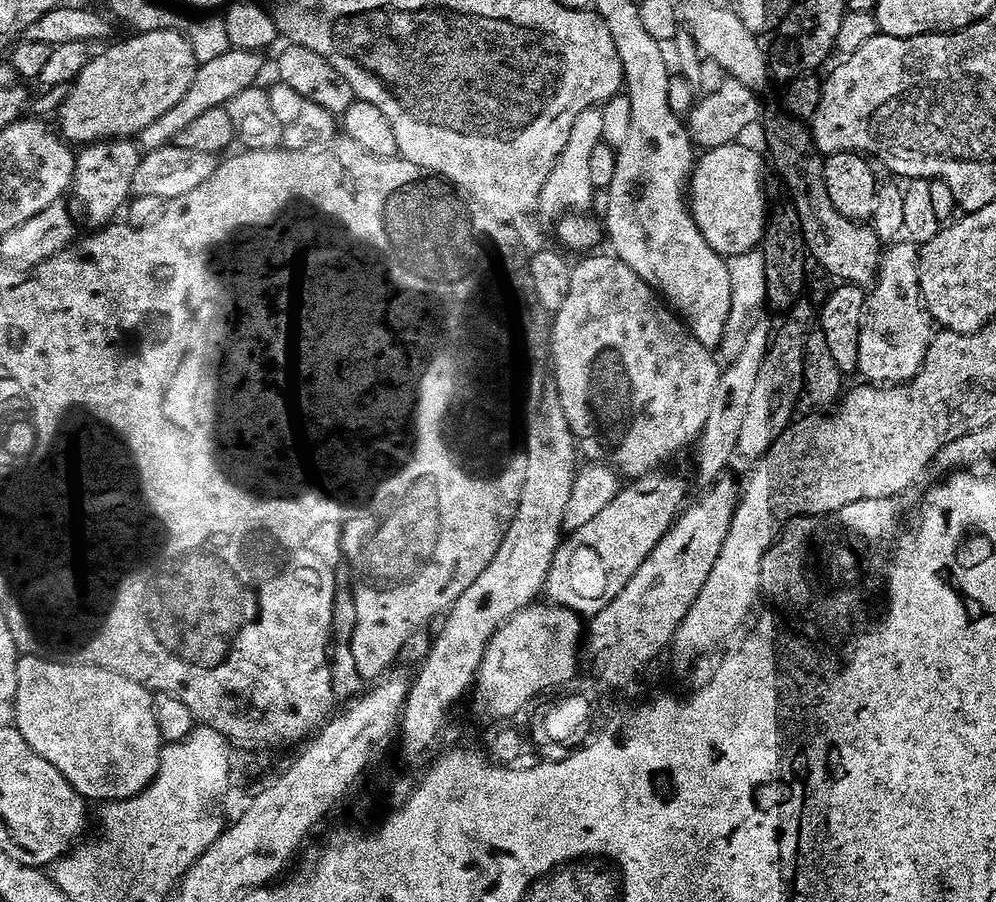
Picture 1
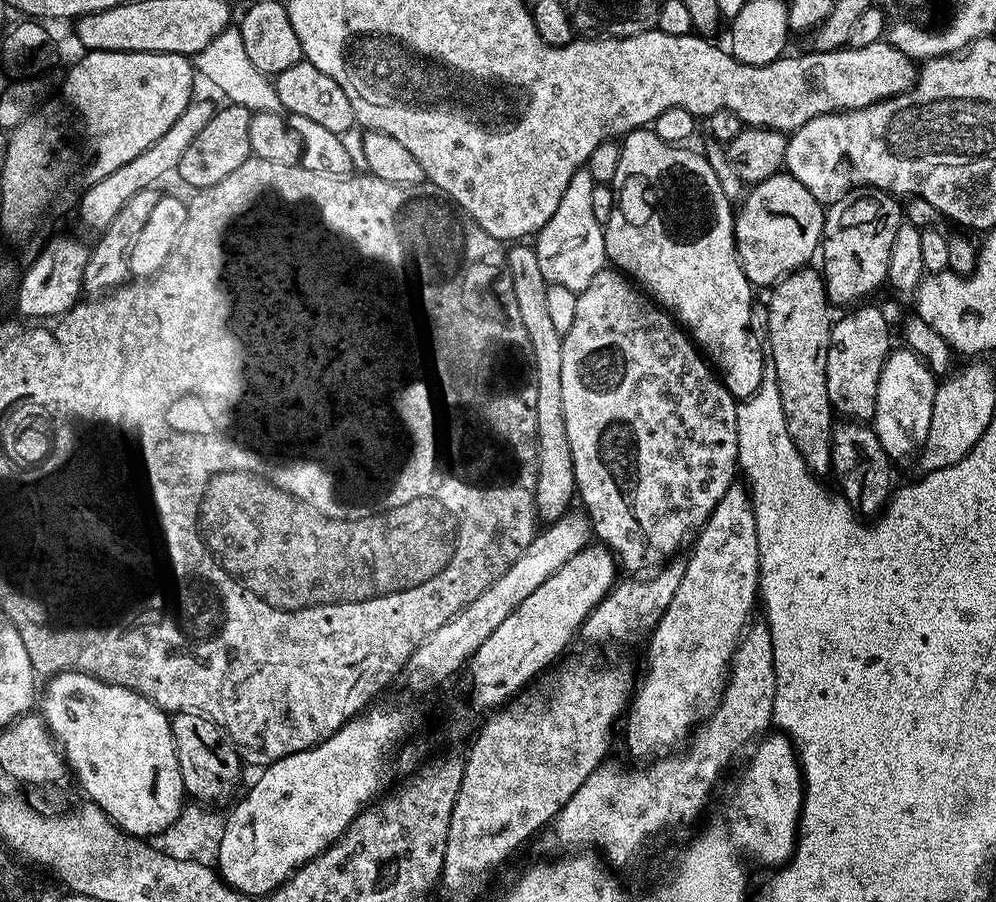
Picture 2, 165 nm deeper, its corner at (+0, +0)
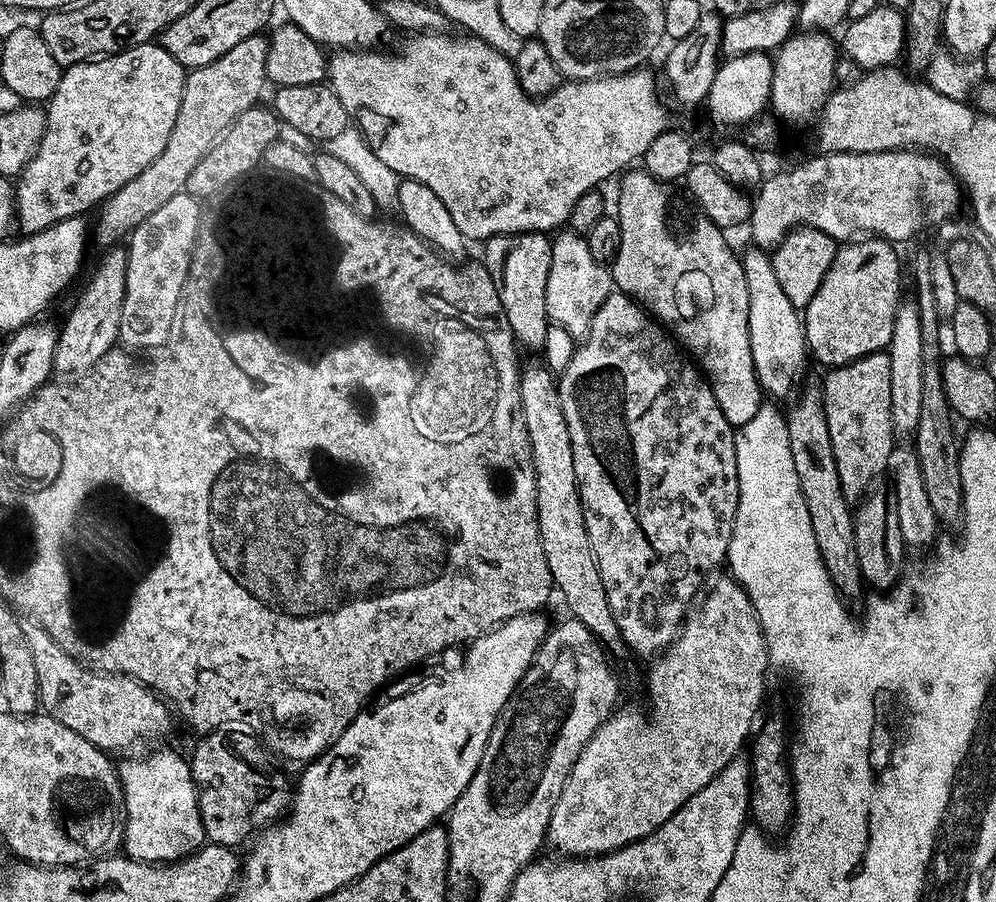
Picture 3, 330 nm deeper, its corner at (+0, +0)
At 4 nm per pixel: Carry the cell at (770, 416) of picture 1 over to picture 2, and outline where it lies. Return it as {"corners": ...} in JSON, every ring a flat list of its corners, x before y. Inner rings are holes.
{"corners":[[743,483,732,484,726,490,718,506,708,516,707,522,699,529,696,538,690,556,685,559,682,582,678,585,674,598,670,598,670,606,666,606,660,621,647,637,648,665,644,668,644,677,641,680,639,677,626,709,624,744,628,747,629,754,637,756,640,762,660,758,679,749,691,737,697,725,712,715,724,694,732,656,753,619,752,607,755,604,757,607,758,604,760,551,757,523,754,522,751,493]]}

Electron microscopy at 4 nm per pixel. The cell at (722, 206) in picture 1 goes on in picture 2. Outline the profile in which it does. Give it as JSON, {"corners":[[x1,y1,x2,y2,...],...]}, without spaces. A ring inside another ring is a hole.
{"corners":[[781,170,776,175,758,181,747,190,748,197,741,204,738,204,738,211,734,216,734,227,736,229,736,256,740,260,742,270,746,278,753,286,760,284,775,285,777,282,796,272,799,268,805,267,812,255,817,255,822,244,824,235,824,214,825,205,821,204,802,182,798,182,787,171]]}

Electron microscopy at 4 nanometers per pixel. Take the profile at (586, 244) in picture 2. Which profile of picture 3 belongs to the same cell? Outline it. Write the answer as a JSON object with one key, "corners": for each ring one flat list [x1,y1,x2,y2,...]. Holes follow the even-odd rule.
{"corners":[[564,230,552,240,550,274,546,278,546,310,551,323,562,326,573,338,588,334,594,314,614,291,612,273,590,254,587,239,575,230]]}

